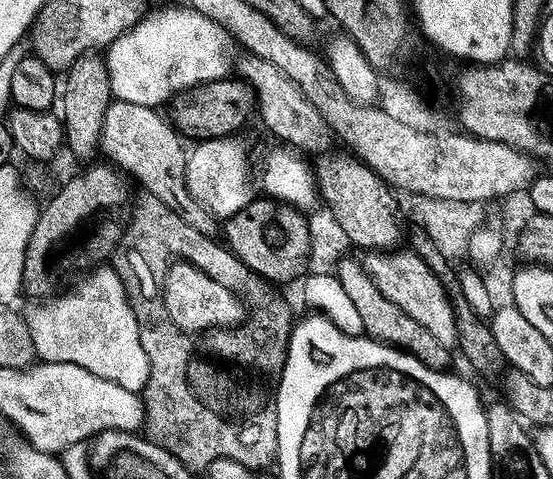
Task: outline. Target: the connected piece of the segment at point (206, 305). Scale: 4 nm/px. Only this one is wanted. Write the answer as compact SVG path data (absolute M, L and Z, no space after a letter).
M174 262L165 273L163 290L165 308L171 321L175 321L175 325L179 325L179 329L186 333L209 333L214 329L233 329L247 315L246 304L245 307L241 304L244 302L239 298L237 292L219 285L217 279L207 277L204 272L191 263Z

